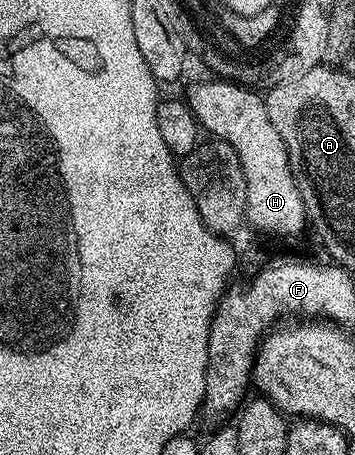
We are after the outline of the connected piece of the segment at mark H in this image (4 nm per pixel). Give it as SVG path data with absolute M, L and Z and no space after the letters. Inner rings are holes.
M223 79L197 82L192 88L190 106L197 123L209 136L226 140L238 153L242 171L248 171L247 222L268 235L298 234L308 223L308 213L304 210L302 193L298 193L288 150L278 129L274 129L274 121L270 121L270 113L266 113L263 98L251 87L236 91Z

